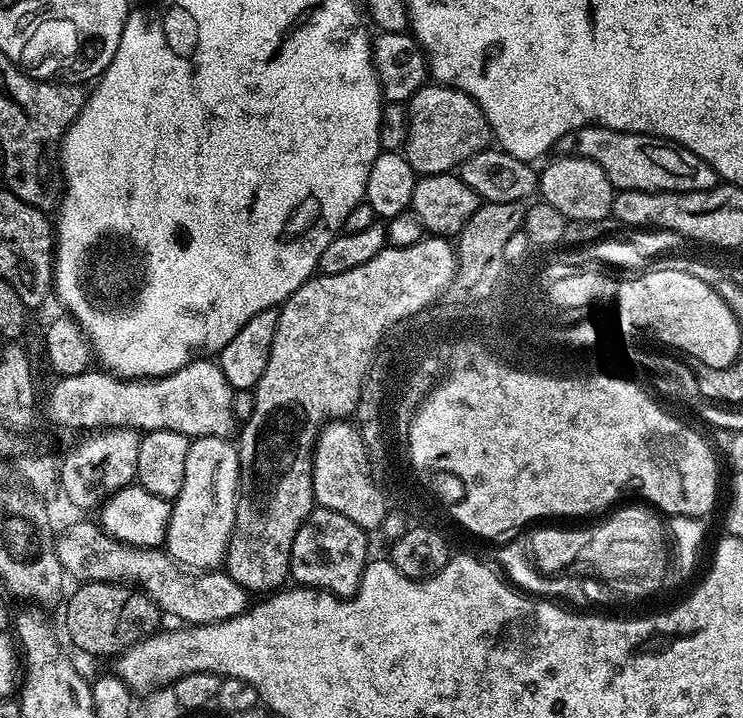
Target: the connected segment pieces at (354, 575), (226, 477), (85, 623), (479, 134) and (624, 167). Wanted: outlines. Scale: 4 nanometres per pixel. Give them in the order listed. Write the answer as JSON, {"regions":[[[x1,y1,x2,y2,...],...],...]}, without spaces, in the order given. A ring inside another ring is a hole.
{"regions":[[[313,507,294,538,290,554,291,579,297,585,330,592,341,598,355,596,360,588,360,575,370,562,368,536,369,533,350,522,350,518,329,508]],[[197,436,189,443,186,454,186,478,182,490,171,501,172,513,168,519,166,551,177,565,188,570,216,570,228,555,228,540,236,521,236,497,240,491,240,453,231,439,222,436]],[[93,580,81,583,77,588,80,589,64,608,64,628,73,646,88,656,119,657,127,648,145,640,161,627,160,609,139,586,115,580]],[[429,82,412,95,406,107,408,109,408,140,404,143,402,151,404,157,410,162,410,166,420,176,433,176,459,169,460,164,466,162,466,158,478,154,493,143,492,128,486,122,486,114,482,114,474,98,459,92,457,88,447,88,444,84]],[[589,126,579,128,574,133,575,140,575,155,585,156,590,162,598,162,598,166,602,166,606,178,610,178,613,189,616,190,705,192,716,187,718,183,715,170,702,162,698,154,654,136]]]}

